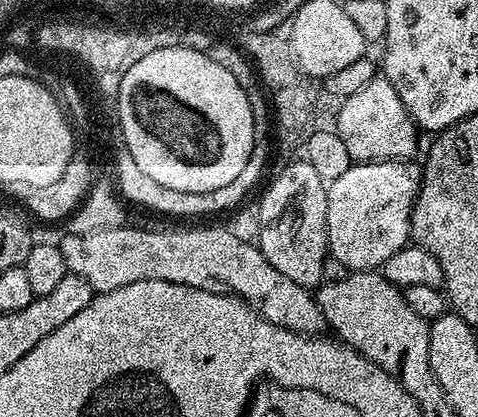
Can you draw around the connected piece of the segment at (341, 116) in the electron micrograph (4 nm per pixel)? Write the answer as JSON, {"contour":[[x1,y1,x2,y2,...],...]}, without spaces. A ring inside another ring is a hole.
{"contour":[[371,79,365,89,357,89,357,93,342,100,338,106,333,130,345,141,354,162,407,161,414,156,411,154,415,151,416,125,388,79]]}

